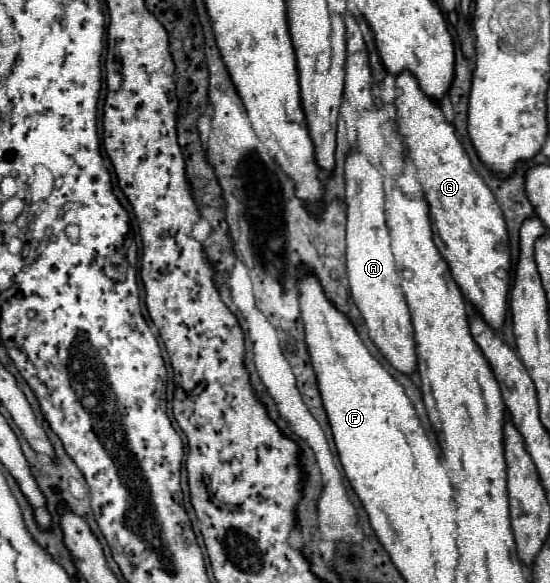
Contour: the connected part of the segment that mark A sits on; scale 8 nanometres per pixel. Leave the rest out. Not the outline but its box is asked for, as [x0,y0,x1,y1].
[344,154,416,374]

